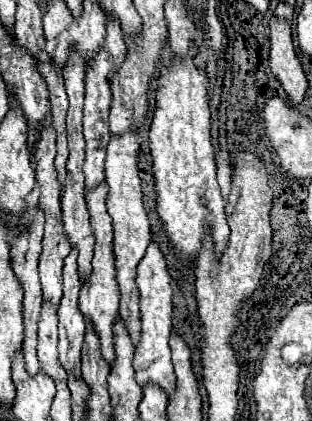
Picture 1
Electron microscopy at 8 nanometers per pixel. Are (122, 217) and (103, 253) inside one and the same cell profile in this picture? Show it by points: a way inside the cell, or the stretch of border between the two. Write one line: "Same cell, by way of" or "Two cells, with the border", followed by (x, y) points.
Two cells, with the border (105, 182), (108, 187), (105, 203), (107, 213), (109, 213), (112, 219), (114, 233), (113, 253), (118, 285), (118, 318)

